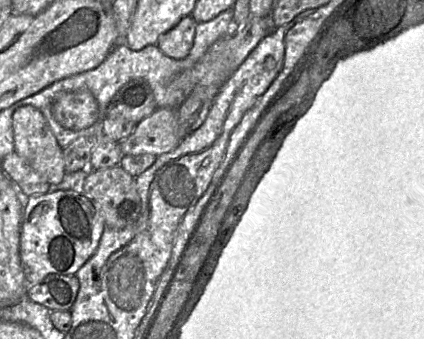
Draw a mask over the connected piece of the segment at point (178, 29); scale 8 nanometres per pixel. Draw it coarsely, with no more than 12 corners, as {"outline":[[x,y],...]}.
{"outline":[[182,18],[161,35],[159,50],[183,60],[194,44],[196,22]]}

